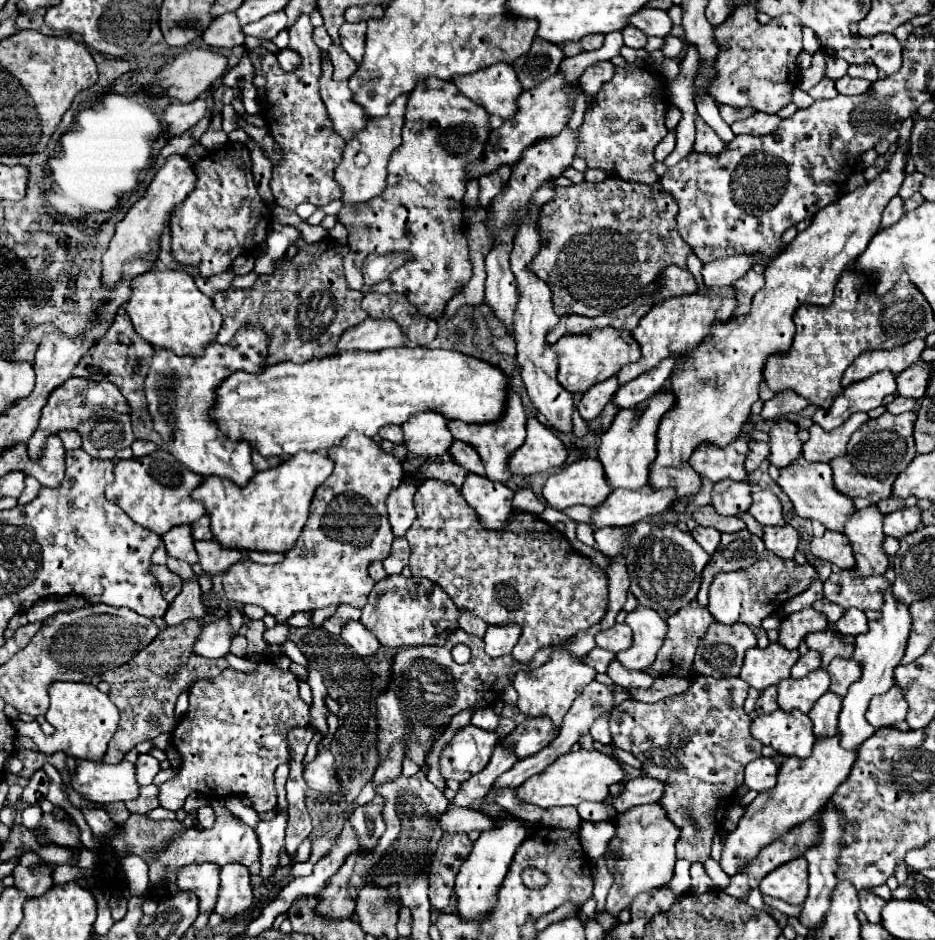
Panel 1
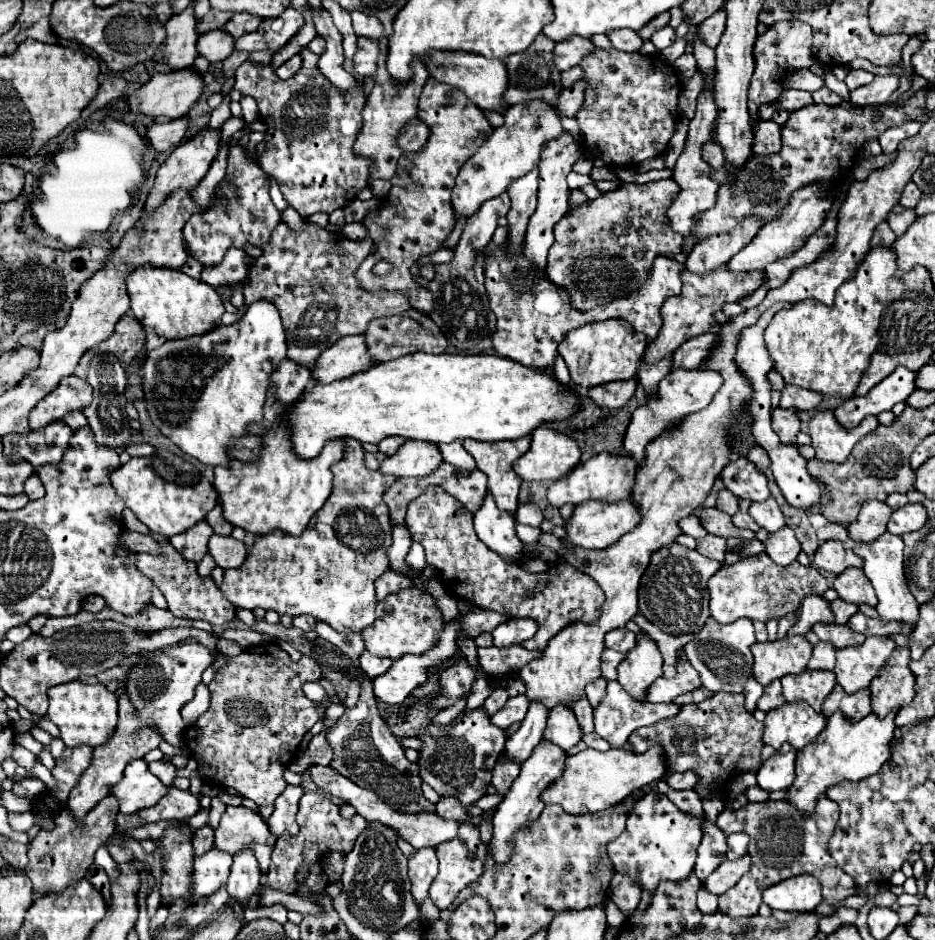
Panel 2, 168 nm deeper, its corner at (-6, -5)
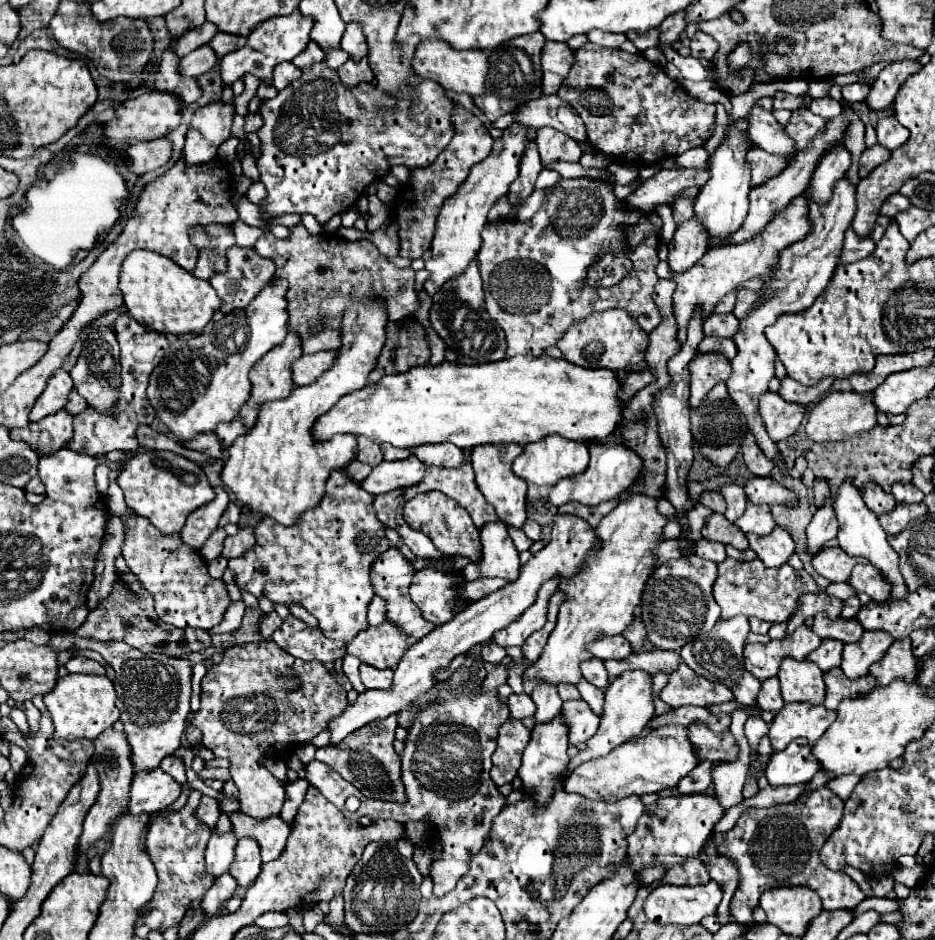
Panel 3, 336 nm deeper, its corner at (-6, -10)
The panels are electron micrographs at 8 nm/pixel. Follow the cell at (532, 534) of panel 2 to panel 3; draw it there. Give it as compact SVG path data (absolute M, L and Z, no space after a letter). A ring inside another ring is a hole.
M490 444L490 448L472 448L472 468L476 472L476 486L482 492L482 496L486 498L488 504L492 504L496 508L498 518L504 524L522 528L522 524L526 522L526 488L528 484L514 476L512 472L512 460L522 452L522 448L508 444L508 446L494 446Z

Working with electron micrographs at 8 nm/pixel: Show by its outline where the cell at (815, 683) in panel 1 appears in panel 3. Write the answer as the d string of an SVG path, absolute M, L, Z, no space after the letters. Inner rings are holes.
M786 658L778 672L780 694L784 702L810 702L824 704L826 686L822 680L822 670L808 660Z

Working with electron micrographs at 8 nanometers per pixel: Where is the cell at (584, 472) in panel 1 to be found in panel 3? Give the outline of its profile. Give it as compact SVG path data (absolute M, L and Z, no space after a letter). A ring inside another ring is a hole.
M590 444L590 466L584 474L576 476L576 478L566 478L560 484L556 484L550 490L550 502L554 506L562 506L570 500L576 500L584 506L596 506L602 500L614 498L618 496L618 492L624 492L626 488L630 488L630 484L638 478L642 470L642 460L638 454L634 454L632 450L628 450L622 444Z

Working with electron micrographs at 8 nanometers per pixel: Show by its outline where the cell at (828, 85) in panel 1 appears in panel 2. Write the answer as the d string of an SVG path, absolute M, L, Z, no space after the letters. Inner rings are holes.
M822 87L822 89L814 91L812 97L814 97L814 103L824 103L824 105L840 105L842 103L842 97L838 93L830 91L828 87Z

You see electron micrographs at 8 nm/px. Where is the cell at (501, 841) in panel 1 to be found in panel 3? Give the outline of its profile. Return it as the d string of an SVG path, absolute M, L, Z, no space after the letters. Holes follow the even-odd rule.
M562 714L556 716L556 720L548 720L546 724L538 724L532 728L532 740L524 750L524 758L522 758L522 768L518 770L518 776L524 782L524 794L526 796L534 796L538 806L544 806L546 802L550 802L552 792L554 792L554 784L556 780L560 780L560 772L566 770L568 766L568 732L566 732L566 724L562 724Z

